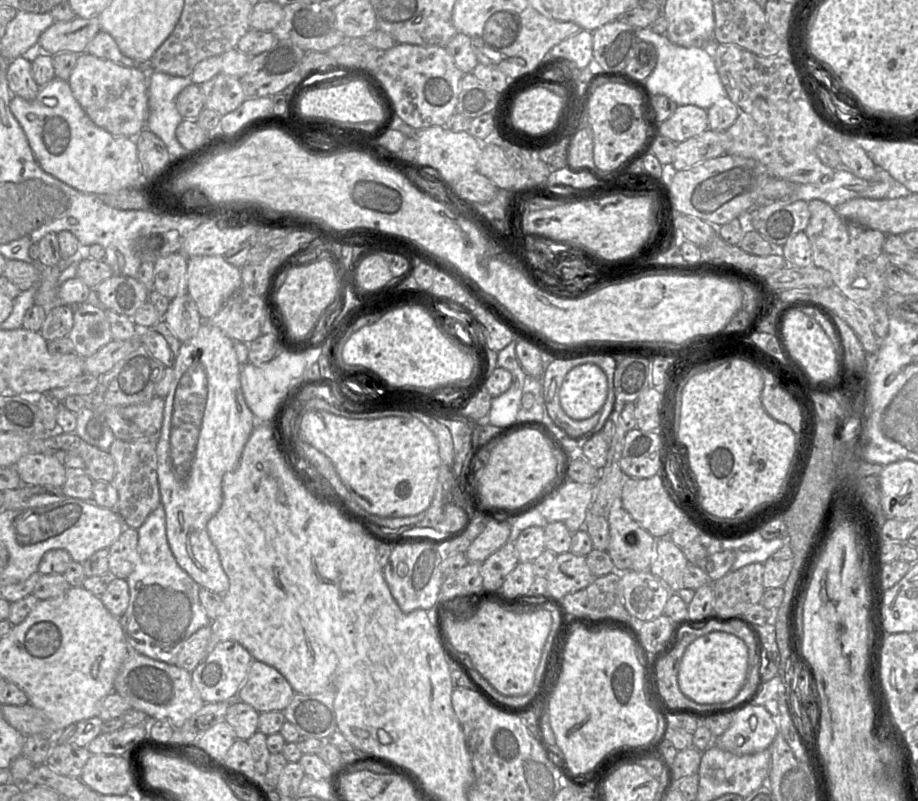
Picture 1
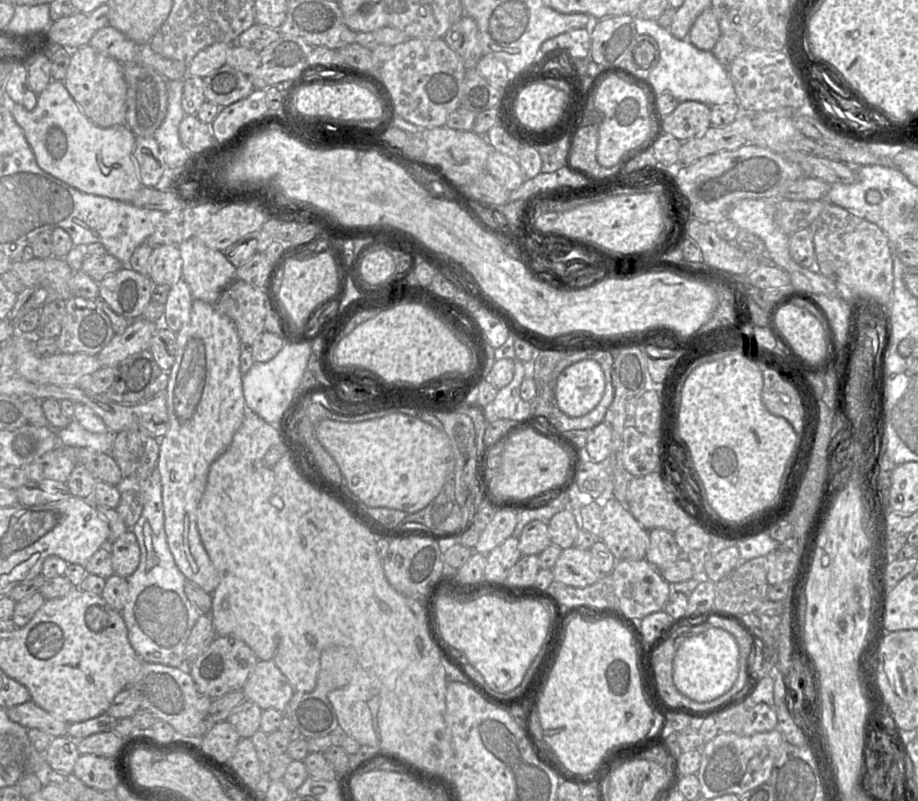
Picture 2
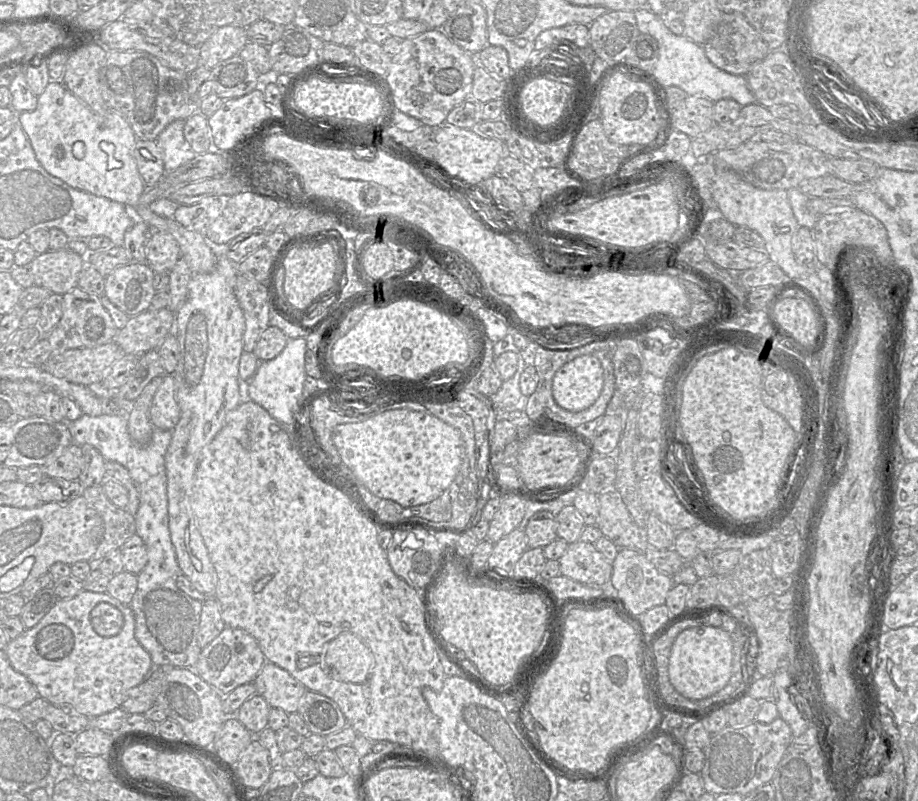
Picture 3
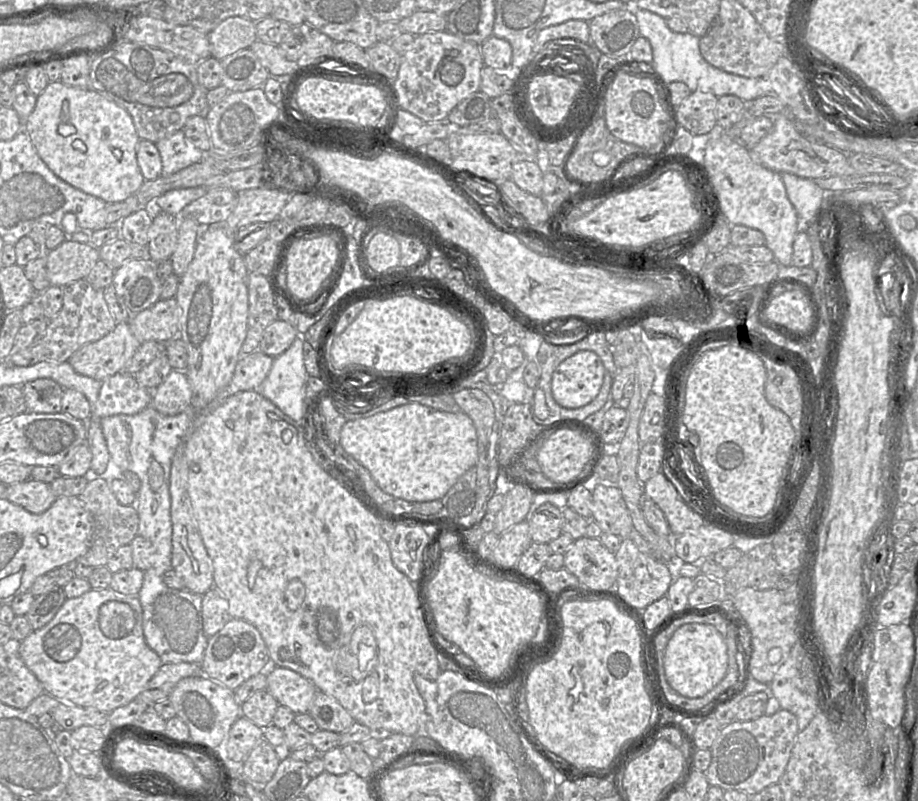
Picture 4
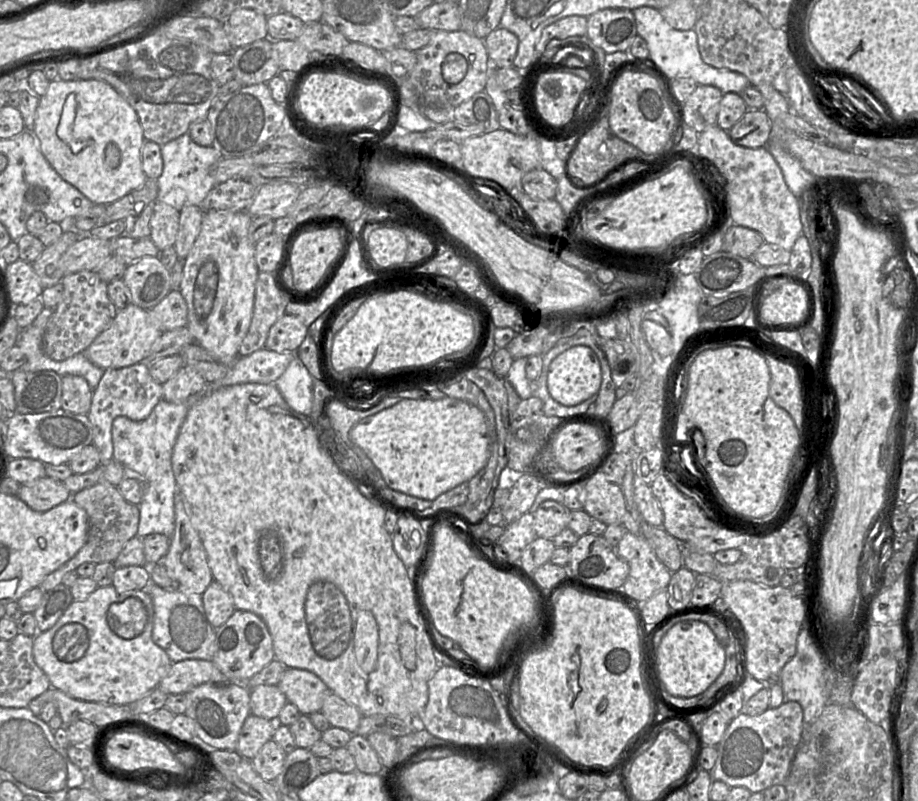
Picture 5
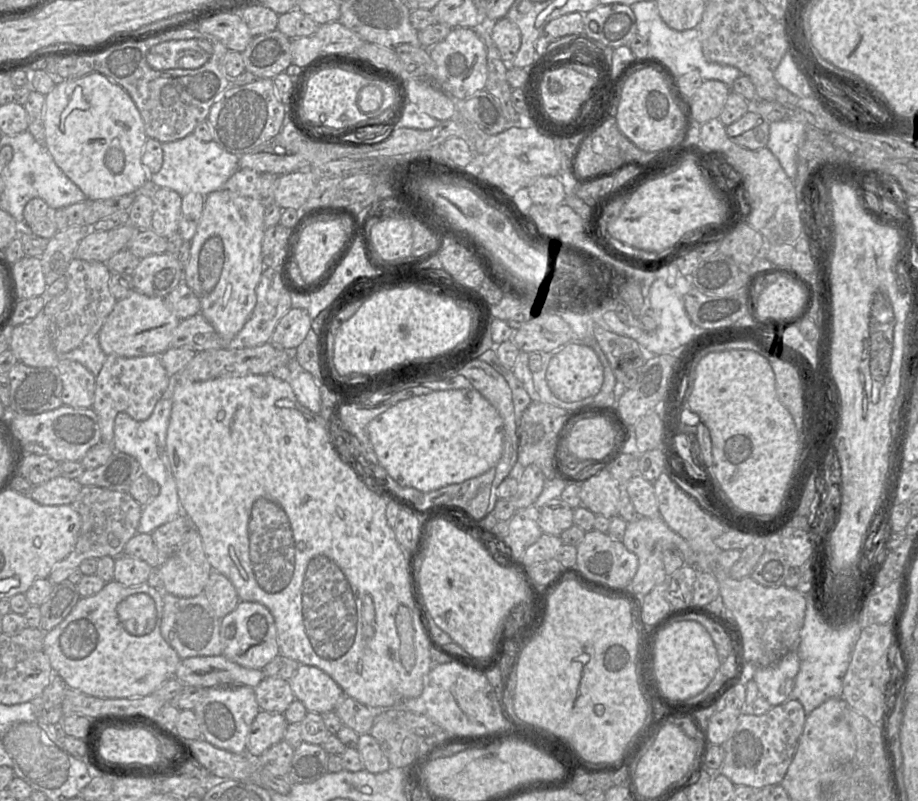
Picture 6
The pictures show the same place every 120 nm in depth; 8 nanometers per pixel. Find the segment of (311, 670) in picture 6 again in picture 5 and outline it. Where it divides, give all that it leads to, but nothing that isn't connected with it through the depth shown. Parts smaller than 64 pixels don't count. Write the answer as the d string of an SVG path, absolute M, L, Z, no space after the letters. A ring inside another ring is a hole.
M287 668L278 687L287 701L294 704L302 715L319 712L326 695L330 692L316 674L298 668Z

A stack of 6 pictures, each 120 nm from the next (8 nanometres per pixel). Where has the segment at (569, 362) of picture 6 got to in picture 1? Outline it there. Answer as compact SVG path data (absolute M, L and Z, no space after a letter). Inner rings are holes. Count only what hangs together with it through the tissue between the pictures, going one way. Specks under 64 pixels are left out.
M594 363L572 368L559 391L560 406L573 420L585 420L598 413L608 393L604 371Z

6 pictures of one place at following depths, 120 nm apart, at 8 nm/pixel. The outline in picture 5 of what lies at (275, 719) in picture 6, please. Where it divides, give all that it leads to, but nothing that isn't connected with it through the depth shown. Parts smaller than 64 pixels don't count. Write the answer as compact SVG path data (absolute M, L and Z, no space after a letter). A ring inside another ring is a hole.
M250 714L240 730L236 752L242 757L252 760L262 746L272 740L276 721Z

